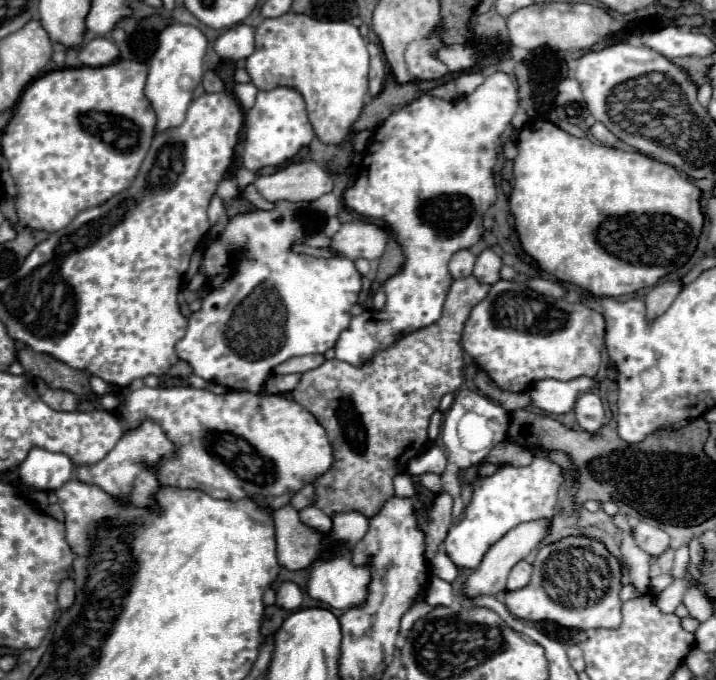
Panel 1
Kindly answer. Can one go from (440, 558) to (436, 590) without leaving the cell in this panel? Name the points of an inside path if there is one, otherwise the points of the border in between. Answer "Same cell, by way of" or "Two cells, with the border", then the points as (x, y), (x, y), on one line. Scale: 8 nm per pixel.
Two cells, with the border (431, 574), (438, 576), (439, 578), (442, 578), (443, 580), (445, 580), (445, 582), (455, 584)

